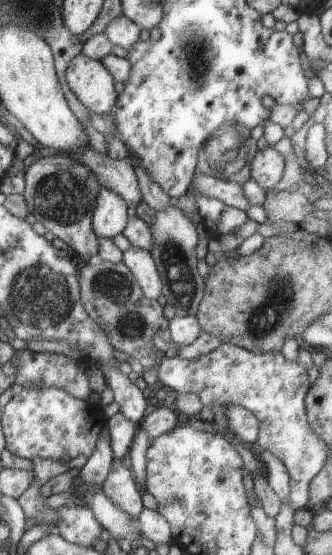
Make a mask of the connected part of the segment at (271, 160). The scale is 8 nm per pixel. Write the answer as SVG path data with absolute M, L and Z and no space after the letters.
M272 145L255 152L250 162L251 178L263 189L273 189L276 182L280 181L284 172L284 158L280 152L276 152Z

